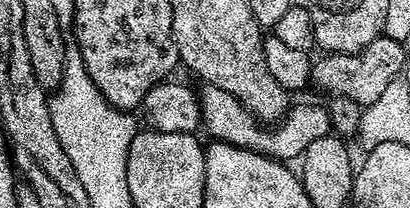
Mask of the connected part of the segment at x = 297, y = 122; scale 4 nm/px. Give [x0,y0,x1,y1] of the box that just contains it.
[197,84,332,161]

